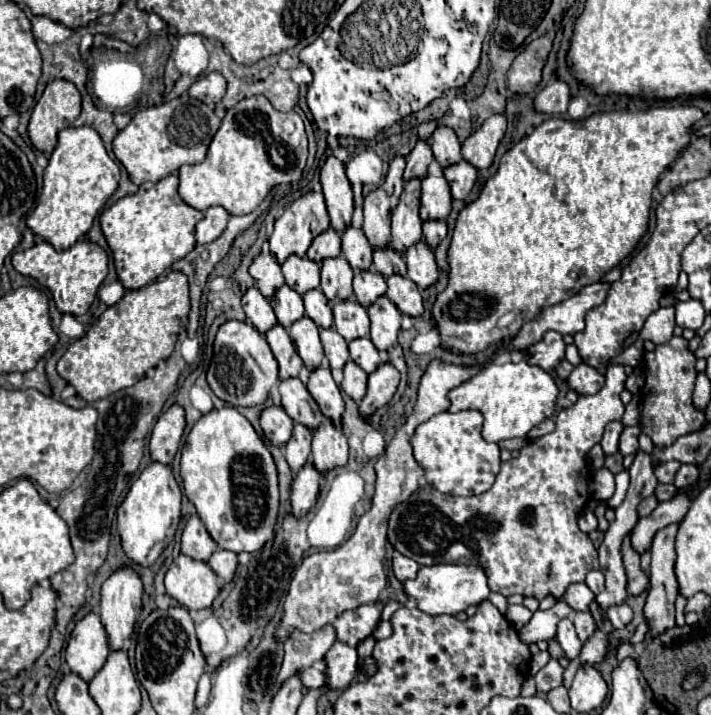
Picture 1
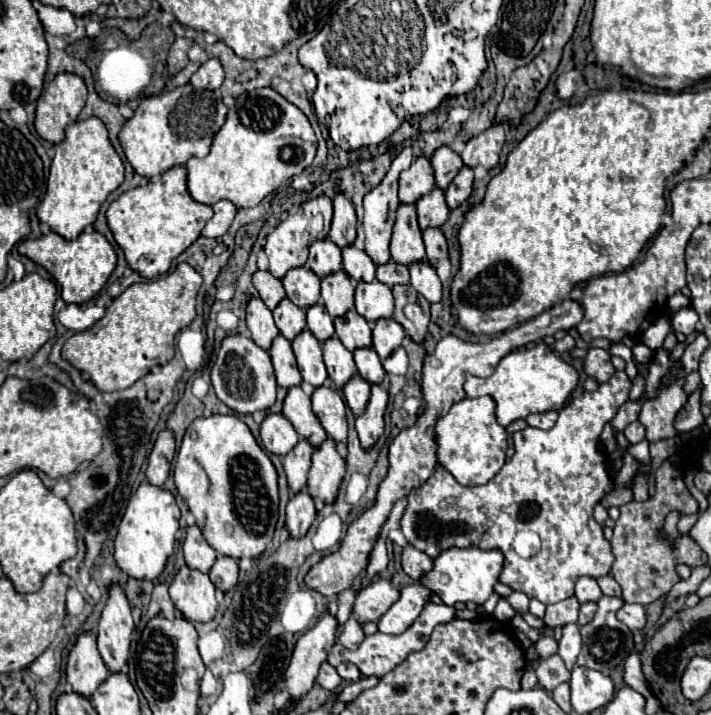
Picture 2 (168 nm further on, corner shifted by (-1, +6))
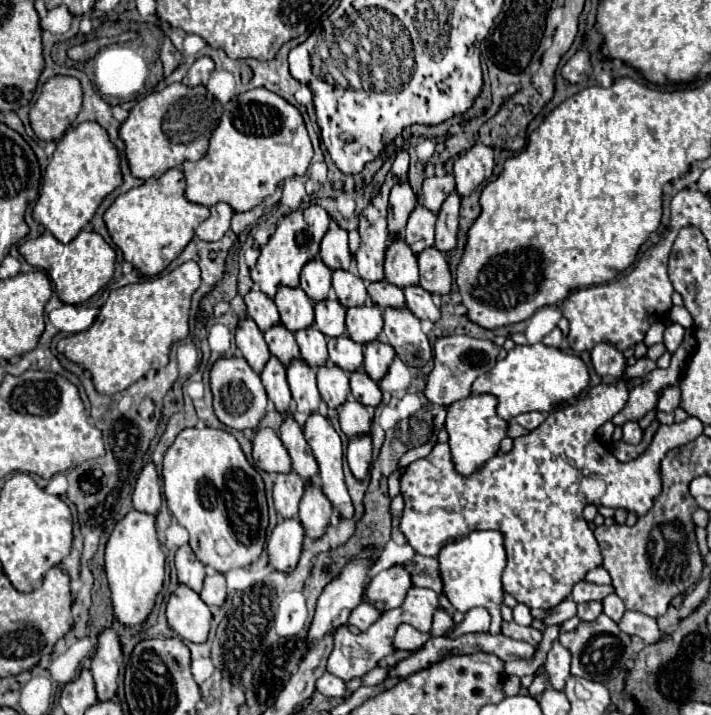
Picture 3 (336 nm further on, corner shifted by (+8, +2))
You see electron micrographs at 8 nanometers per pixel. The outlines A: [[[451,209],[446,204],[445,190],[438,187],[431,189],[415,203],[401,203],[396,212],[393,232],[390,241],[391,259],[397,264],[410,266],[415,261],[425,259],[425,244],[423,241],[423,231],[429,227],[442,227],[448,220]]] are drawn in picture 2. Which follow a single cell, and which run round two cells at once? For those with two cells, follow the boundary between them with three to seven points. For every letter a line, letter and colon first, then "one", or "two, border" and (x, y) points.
A: two, border (415, 203), (417, 224), (422, 231)

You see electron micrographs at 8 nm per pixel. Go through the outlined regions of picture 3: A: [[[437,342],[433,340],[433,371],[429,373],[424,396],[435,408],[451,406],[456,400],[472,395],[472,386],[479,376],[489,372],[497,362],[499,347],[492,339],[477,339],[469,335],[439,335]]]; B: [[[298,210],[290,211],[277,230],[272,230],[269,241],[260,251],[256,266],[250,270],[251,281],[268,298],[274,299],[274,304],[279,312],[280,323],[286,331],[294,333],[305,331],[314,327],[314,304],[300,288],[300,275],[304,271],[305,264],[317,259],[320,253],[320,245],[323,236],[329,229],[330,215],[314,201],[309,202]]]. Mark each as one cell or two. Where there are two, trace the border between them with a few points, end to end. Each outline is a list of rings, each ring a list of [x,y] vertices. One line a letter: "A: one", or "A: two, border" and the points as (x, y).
A: one
B: two, border (299, 287), (283, 286), (275, 294), (274, 298)

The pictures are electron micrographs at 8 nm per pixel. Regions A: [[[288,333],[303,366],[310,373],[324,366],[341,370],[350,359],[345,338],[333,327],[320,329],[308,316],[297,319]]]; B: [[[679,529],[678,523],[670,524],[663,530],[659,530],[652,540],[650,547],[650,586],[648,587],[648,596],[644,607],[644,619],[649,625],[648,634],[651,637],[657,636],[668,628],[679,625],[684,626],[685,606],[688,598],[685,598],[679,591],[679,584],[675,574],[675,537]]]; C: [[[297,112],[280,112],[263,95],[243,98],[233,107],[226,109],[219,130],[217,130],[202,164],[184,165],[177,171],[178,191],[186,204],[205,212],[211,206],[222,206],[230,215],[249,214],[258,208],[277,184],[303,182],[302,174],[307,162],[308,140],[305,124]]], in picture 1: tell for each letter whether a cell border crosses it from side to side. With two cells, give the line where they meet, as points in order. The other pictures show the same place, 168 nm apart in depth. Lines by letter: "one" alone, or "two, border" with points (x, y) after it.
A: two, border (320, 329), (319, 339), (323, 348), (326, 365)
B: two, border (679, 592), (673, 604), (676, 624)
C: one

